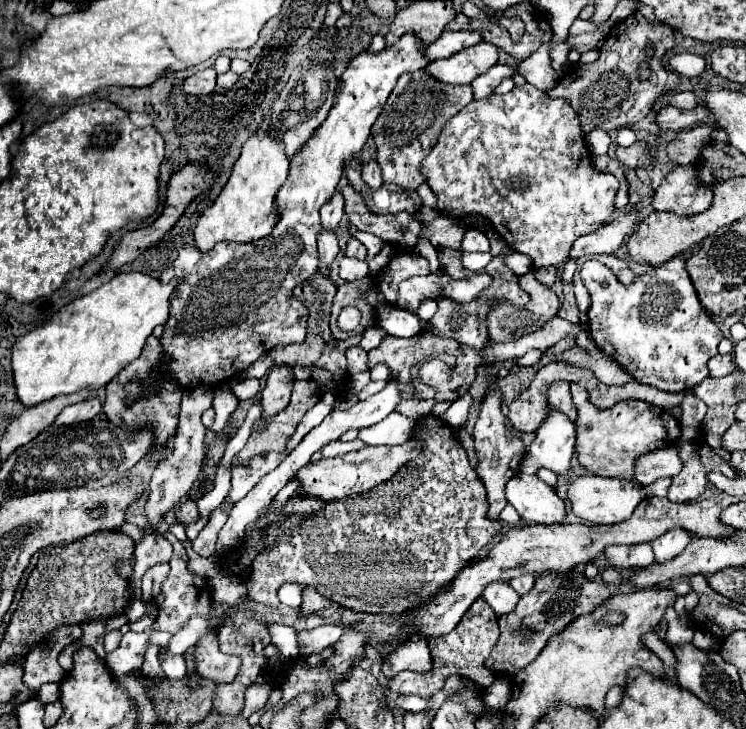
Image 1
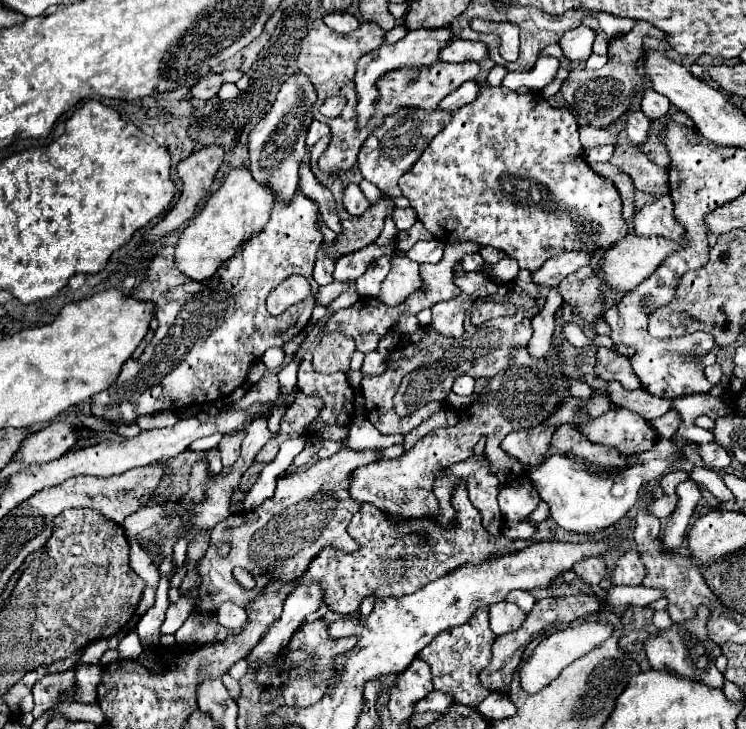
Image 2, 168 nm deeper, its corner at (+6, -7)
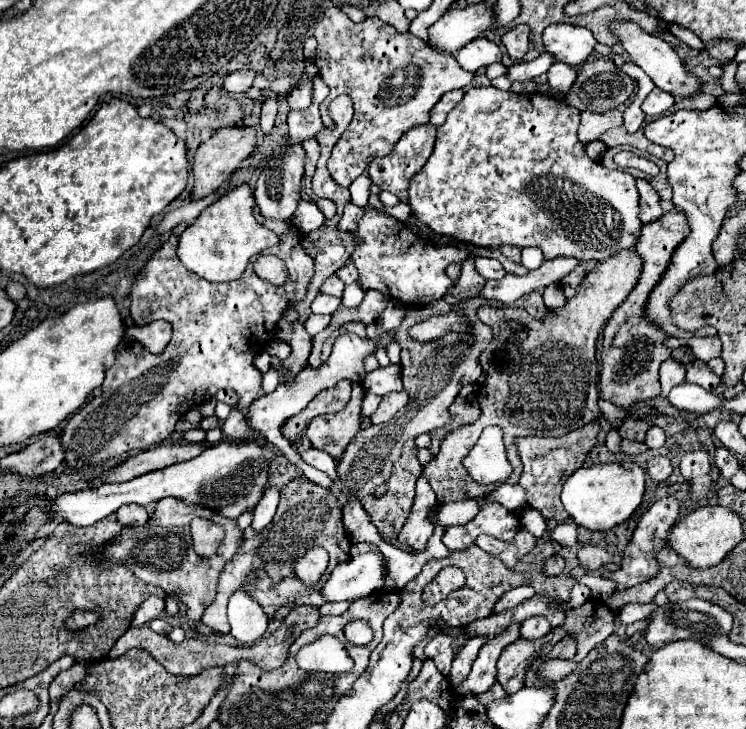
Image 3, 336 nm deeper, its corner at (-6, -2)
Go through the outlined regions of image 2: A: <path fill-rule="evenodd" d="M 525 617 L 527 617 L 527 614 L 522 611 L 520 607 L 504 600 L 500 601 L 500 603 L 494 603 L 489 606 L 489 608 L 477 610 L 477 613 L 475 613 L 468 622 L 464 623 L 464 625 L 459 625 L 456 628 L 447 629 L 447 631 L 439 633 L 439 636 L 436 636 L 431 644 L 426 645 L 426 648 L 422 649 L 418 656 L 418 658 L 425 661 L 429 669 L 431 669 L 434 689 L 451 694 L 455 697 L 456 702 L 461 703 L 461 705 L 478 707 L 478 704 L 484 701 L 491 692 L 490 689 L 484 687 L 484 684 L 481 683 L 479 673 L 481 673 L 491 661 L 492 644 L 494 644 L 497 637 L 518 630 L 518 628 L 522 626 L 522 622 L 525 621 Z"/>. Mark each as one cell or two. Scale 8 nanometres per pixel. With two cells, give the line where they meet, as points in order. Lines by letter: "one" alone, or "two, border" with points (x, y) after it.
A: two, border (489, 608), (489, 626), (497, 636)

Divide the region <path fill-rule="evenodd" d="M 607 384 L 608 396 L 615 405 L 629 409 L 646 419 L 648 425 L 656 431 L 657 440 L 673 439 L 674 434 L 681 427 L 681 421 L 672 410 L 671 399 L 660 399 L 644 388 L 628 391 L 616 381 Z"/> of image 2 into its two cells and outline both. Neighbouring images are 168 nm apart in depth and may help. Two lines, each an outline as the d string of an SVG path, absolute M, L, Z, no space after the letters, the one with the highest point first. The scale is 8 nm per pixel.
M616 381L607 384L608 396L615 405L637 413L646 421L657 420L657 417L661 418L672 410L671 399L660 399L657 395L648 393L644 388L628 391Z
M673 410L665 413L663 417L657 417L657 420L647 421L648 425L656 431L657 440L673 439L674 434L681 427L681 421L676 412Z

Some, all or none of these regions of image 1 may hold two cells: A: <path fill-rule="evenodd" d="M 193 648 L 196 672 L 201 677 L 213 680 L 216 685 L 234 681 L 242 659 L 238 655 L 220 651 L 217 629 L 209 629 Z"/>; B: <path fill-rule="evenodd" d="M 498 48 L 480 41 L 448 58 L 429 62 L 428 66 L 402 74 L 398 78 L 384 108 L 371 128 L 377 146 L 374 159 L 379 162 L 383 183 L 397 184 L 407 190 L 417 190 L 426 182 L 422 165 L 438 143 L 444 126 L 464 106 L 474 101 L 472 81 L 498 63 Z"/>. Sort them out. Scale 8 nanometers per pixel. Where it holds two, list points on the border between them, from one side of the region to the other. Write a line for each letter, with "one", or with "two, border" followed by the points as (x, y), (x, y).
A: one
B: two, border (425, 67), (433, 77), (447, 84), (470, 84)

